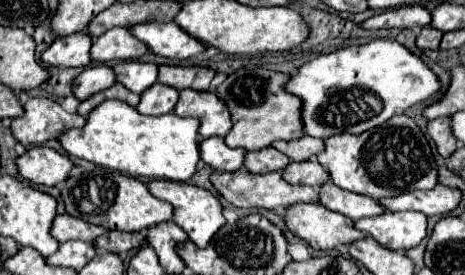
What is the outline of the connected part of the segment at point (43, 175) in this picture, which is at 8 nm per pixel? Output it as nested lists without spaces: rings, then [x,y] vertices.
[[[31,147],[17,159],[17,169],[33,183],[57,185],[69,177],[73,161],[51,147]]]

